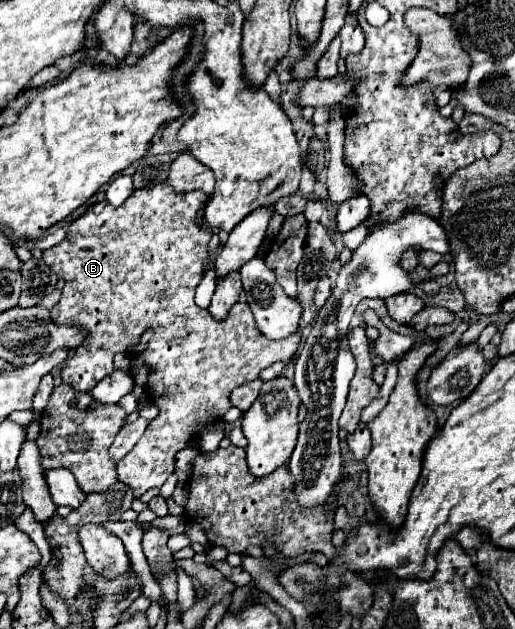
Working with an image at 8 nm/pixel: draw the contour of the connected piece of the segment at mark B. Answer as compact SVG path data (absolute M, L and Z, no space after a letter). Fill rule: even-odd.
M167 183L135 189L133 195L129 195L129 199L119 207L113 207L107 201L91 205L81 217L73 221L67 237L59 245L43 251L43 261L59 279L65 281L61 299L51 309L51 319L59 325L75 325L89 333L85 343L75 347L75 351L65 359L61 367L61 379L77 391L91 391L93 385L97 385L115 369L113 355L119 351L143 359L149 371L145 393L159 409L159 415L149 421L149 427L137 445L125 455L123 461L117 463L119 479L133 489L135 497L141 497L147 489L161 487L167 481L167 477L173 473L175 453L191 445L191 441L197 439L207 423L221 419L221 415L233 407L229 403L229 395L235 387L257 379L259 373L275 361L287 363L299 345L297 333L281 341L267 339L257 329L247 303L235 303L225 319L213 319L207 309L195 305L193 297L199 281L203 279L211 239L211 229L207 225L199 227L195 219L197 211L205 205L207 199L209 195L201 191L179 195ZM147 327L151 327L155 335L147 343L147 349L137 351L141 335Z

